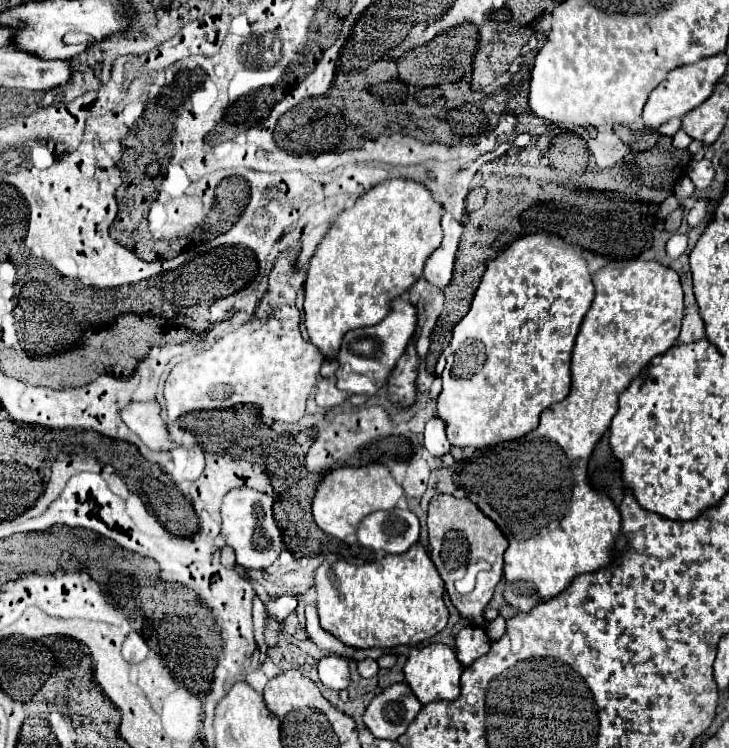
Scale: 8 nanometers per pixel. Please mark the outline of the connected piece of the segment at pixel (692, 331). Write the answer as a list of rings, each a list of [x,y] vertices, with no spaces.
[[[695,312],[695,314],[685,314],[679,342],[681,342],[681,344],[691,344],[691,342],[701,340],[703,336],[705,336],[705,330],[703,330],[703,320],[701,320],[701,316],[699,316],[697,312]]]

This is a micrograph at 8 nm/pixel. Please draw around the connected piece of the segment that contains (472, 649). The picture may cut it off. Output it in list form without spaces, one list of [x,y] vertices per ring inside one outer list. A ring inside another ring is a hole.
[[[467,626],[463,628],[455,638],[456,654],[464,667],[472,664],[479,656],[487,654],[491,648],[491,640],[479,626]]]

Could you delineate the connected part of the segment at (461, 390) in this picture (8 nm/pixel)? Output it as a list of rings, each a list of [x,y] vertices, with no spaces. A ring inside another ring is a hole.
[[[551,234],[521,236],[505,252],[501,252],[495,260],[491,260],[487,264],[487,270],[481,278],[481,284],[479,284],[477,292],[475,292],[471,310],[453,328],[453,338],[451,338],[451,352],[453,354],[451,354],[451,358],[447,358],[447,366],[445,366],[443,376],[441,376],[443,378],[443,390],[437,396],[437,416],[443,418],[447,438],[453,446],[459,446],[459,448],[465,448],[465,446],[487,448],[491,444],[499,444],[499,442],[505,442],[505,440],[511,440],[511,438],[525,436],[525,434],[529,434],[531,430],[537,428],[539,414],[545,408],[549,408],[551,404],[561,402],[569,394],[569,386],[571,386],[571,350],[573,350],[573,342],[575,342],[577,330],[581,326],[581,320],[587,314],[591,302],[593,302],[593,284],[591,284],[591,274],[587,270],[587,262],[581,258],[577,248],[573,248],[571,244],[567,244],[565,240],[561,240],[557,236],[551,236]]]

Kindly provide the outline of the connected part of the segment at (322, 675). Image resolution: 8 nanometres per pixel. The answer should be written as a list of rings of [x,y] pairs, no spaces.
[[[325,656],[317,664],[319,680],[331,690],[347,690],[351,684],[351,674],[345,658],[339,656]]]

